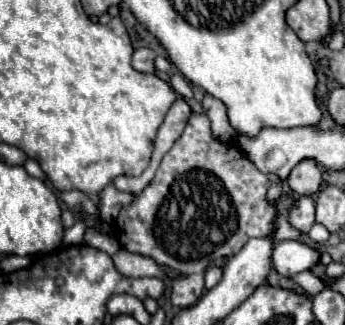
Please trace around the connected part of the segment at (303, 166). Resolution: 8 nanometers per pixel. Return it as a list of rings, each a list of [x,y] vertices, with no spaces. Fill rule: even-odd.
[[[313,158],[301,160],[289,174],[287,184],[293,192],[299,192],[299,196],[315,194],[321,186],[321,168]]]

